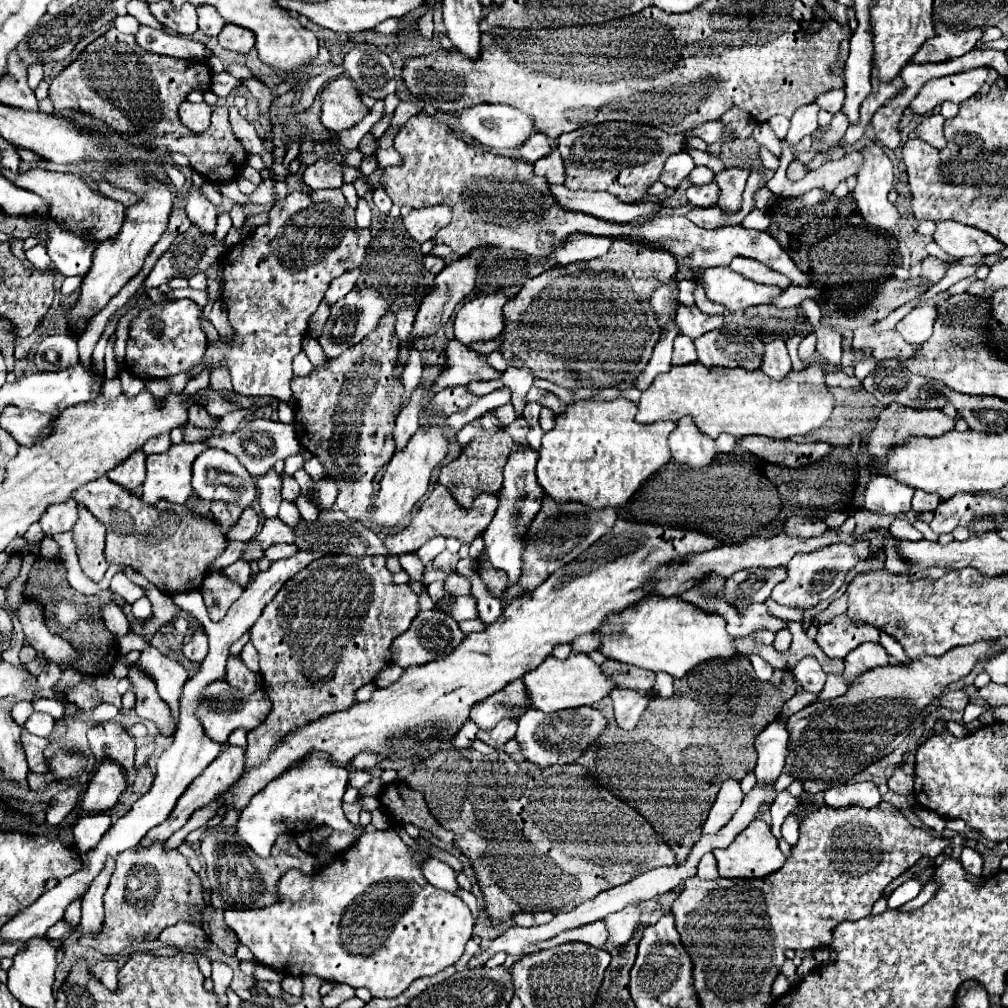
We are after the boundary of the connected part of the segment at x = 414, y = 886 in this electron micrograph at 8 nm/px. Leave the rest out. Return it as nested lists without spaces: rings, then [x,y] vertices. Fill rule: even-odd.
[[[392,829],[364,831],[350,849],[338,853],[330,865],[320,867],[312,877],[300,871],[288,871],[278,883],[280,903],[250,911],[228,909],[224,913],[226,925],[236,931],[240,941],[262,965],[284,975],[318,975],[324,981],[346,983],[354,989],[366,987],[374,997],[392,999],[406,991],[412,981],[436,975],[454,965],[464,955],[466,943],[472,937],[472,913],[460,897],[452,895],[460,889],[456,873],[438,859],[424,863],[426,859],[428,845],[422,841],[406,845]]]

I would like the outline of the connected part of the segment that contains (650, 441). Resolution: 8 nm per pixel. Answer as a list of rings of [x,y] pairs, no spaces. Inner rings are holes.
[[[614,399],[604,403],[578,401],[574,405],[568,405],[566,413],[556,417],[556,427],[544,433],[542,437],[540,459],[536,465],[536,475],[542,489],[556,503],[578,501],[578,503],[586,503],[586,507],[592,509],[624,507],[632,499],[632,495],[642,487],[642,483],[670,461],[668,435],[676,429],[676,423],[672,421],[640,425],[634,421],[636,411],[638,407],[628,399]]]

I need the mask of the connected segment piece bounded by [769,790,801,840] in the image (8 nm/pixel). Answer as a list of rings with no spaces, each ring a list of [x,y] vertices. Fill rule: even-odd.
[[[786,790],[778,794],[774,803],[770,807],[771,832],[774,837],[779,840],[782,838],[781,826],[786,816],[794,813],[799,813],[800,803],[796,797],[792,797]]]

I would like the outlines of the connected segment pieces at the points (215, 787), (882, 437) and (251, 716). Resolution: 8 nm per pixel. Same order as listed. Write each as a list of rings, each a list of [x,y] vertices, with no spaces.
[[[226,747],[218,757],[216,757],[216,761],[212,761],[212,767],[208,767],[208,771],[204,771],[204,775],[200,775],[200,777],[196,777],[196,781],[192,781],[192,787],[188,787],[188,791],[184,791],[184,795],[178,799],[178,803],[176,803],[176,807],[174,807],[174,811],[172,811],[172,815],[164,821],[164,823],[160,823],[156,827],[153,827],[146,833],[146,837],[140,841],[142,845],[152,845],[152,843],[160,843],[160,841],[166,841],[174,831],[178,831],[186,821],[188,821],[188,817],[196,811],[196,809],[200,809],[200,807],[204,807],[204,805],[208,805],[208,803],[212,803],[218,795],[222,795],[224,791],[228,791],[230,789],[230,785],[240,777],[240,773],[244,771],[244,747]]]
[[[892,403],[888,405],[876,421],[876,427],[870,431],[868,439],[866,439],[866,449],[868,455],[872,457],[872,461],[886,461],[888,451],[892,451],[892,447],[904,445],[910,437],[940,437],[946,431],[950,431],[954,427],[956,419],[950,419],[948,415],[944,415],[944,411],[916,411],[910,407],[904,407],[900,403]]]
[[[216,681],[216,683],[210,683],[204,689],[202,703],[196,709],[196,717],[200,719],[200,723],[204,727],[204,733],[212,741],[226,743],[228,735],[234,729],[244,727],[244,729],[250,731],[252,727],[260,725],[266,719],[266,715],[270,713],[270,709],[272,709],[272,703],[270,703],[270,699],[268,699],[268,695],[264,691],[256,691],[252,695],[240,695],[240,691],[236,691],[234,687],[230,687],[226,681]]]

